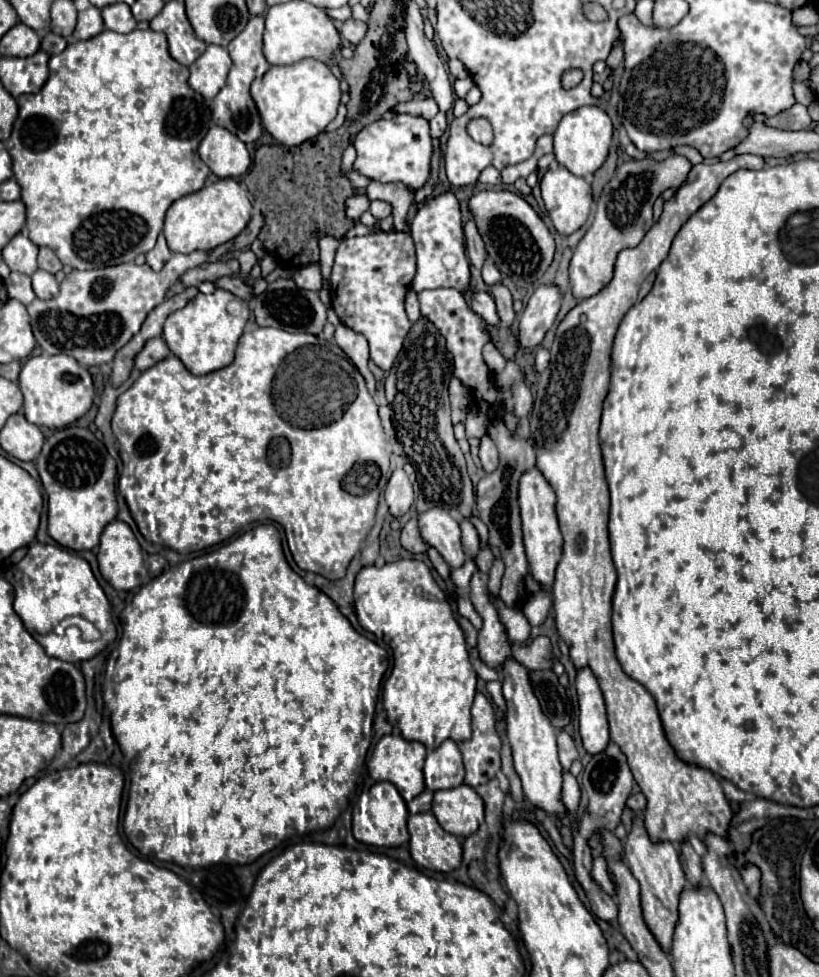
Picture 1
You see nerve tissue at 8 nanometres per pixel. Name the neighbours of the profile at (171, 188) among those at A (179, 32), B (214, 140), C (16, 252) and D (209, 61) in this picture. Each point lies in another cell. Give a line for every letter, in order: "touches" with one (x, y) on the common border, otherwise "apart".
A: touches (168, 47)
B: touches (198, 147)
C: touches (31, 240)
D: touches (193, 88)

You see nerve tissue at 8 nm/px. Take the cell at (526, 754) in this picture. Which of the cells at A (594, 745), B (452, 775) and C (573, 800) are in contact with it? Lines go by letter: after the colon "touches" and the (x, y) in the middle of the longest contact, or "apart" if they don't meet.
A: apart
B: apart
C: touches (561, 794)

